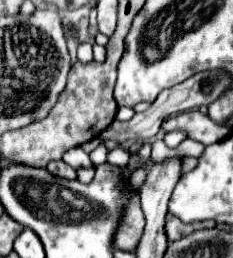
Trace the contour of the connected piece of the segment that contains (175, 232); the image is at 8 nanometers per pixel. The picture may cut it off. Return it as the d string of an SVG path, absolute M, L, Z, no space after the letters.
M166 214L164 230L166 230L166 234L168 234L168 240L170 240L170 242L174 242L174 240L178 240L178 238L186 236L186 234L192 234L194 230L214 228L214 226L216 226L216 222L212 222L212 220L208 220L208 222L192 222L192 224L184 224L184 222L180 222L176 216Z

